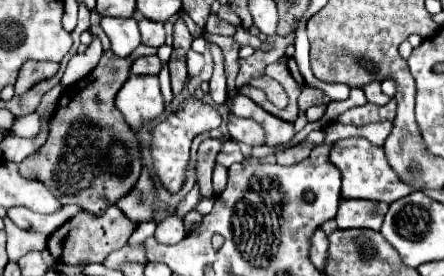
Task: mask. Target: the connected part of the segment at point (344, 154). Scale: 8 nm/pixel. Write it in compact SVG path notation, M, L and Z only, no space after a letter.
M364 137L336 141L330 149L328 159L342 173L342 197L346 199L372 199L372 201L394 203L400 197L406 197L410 191L416 191L412 185L404 183L398 177L398 173L388 165L384 147L376 147Z

